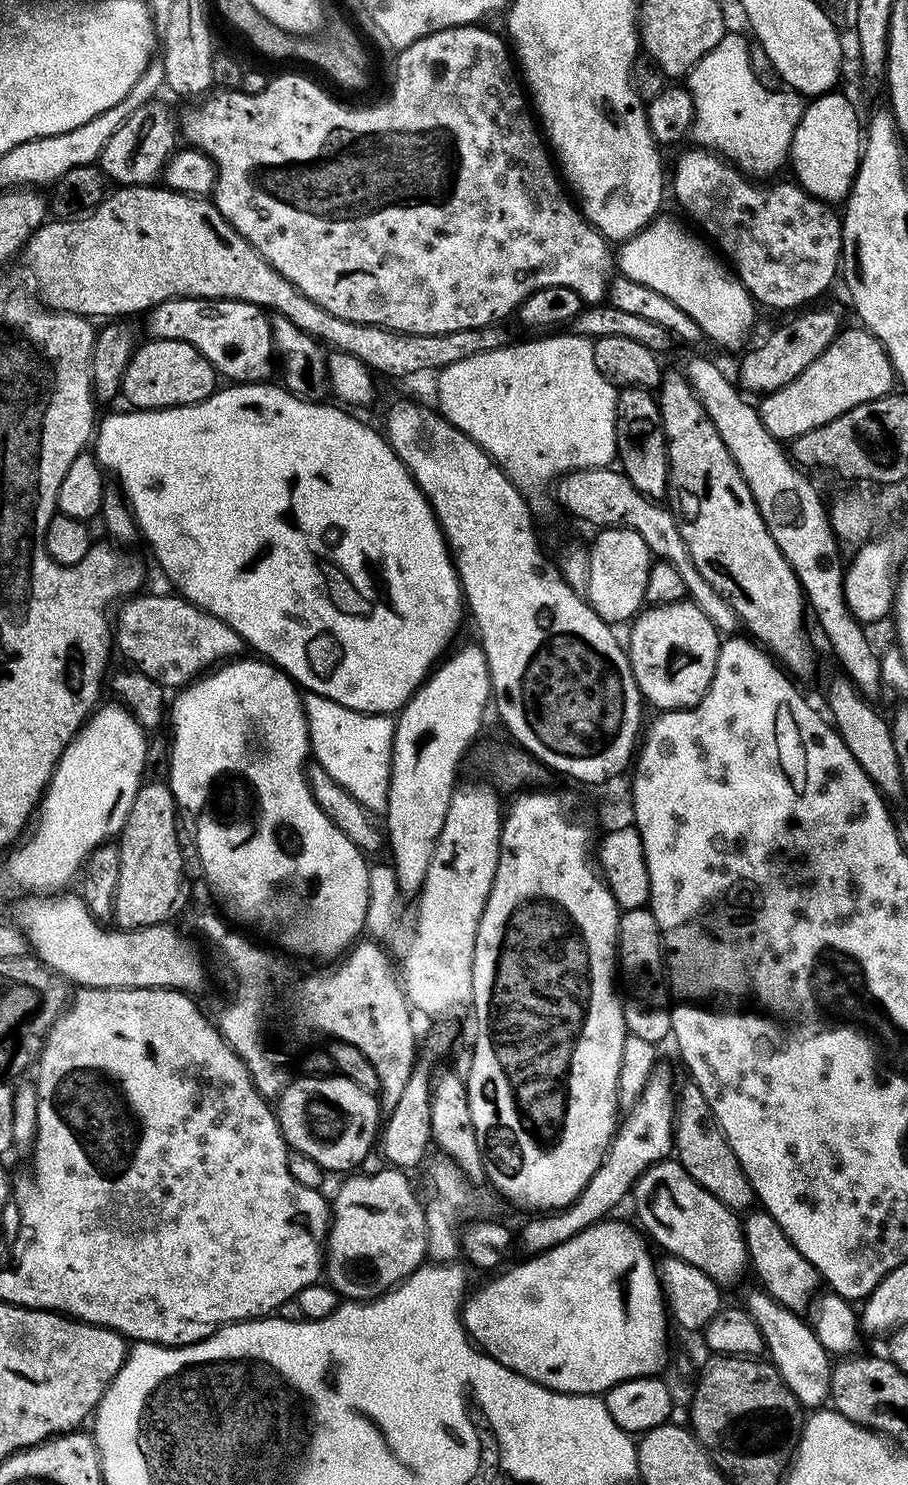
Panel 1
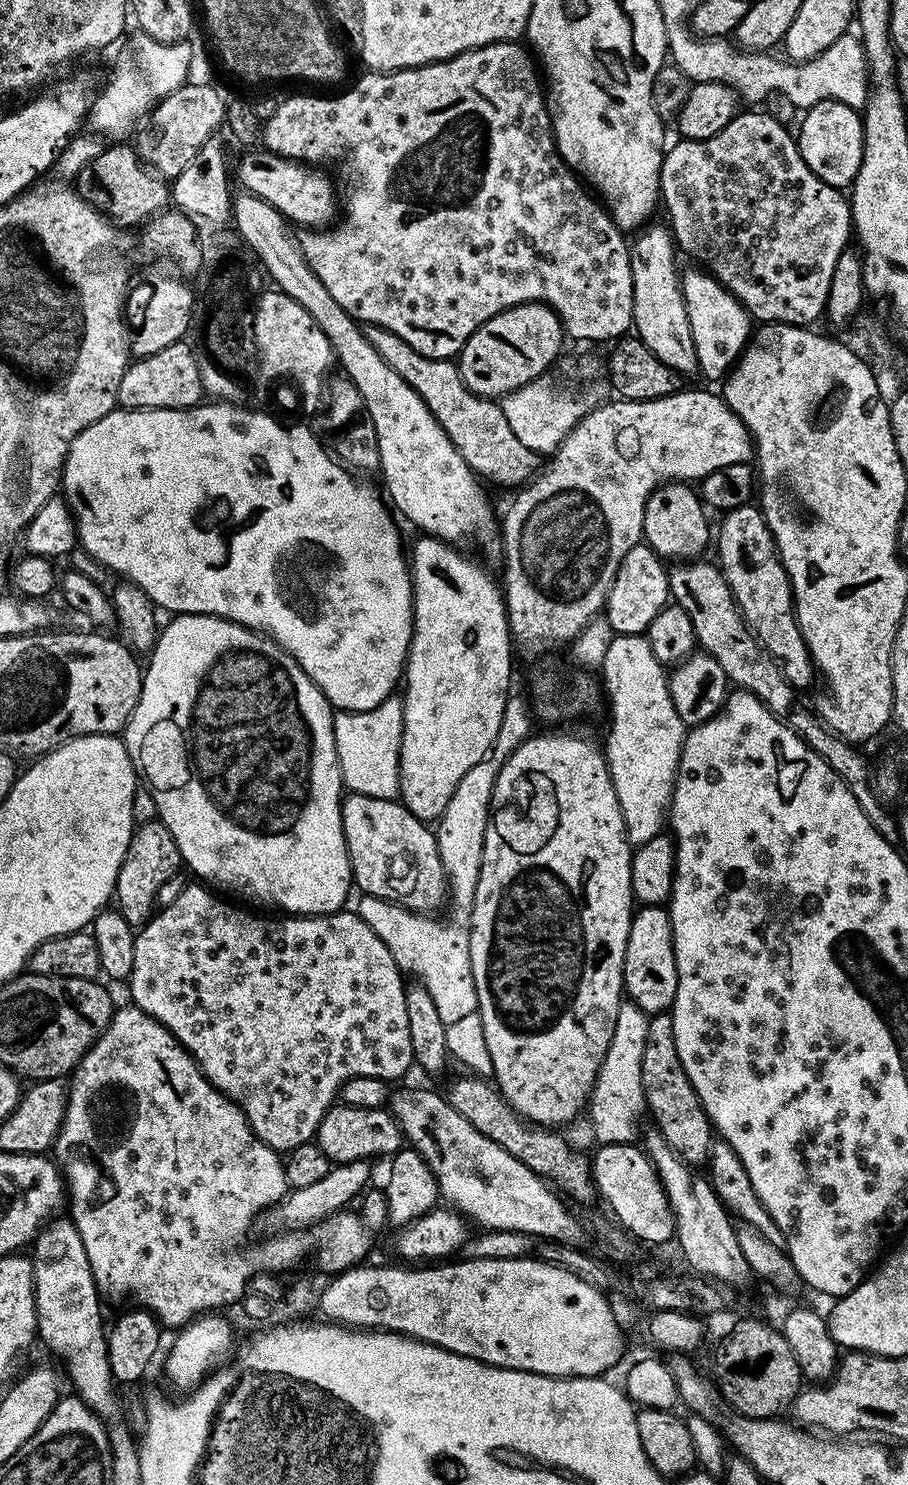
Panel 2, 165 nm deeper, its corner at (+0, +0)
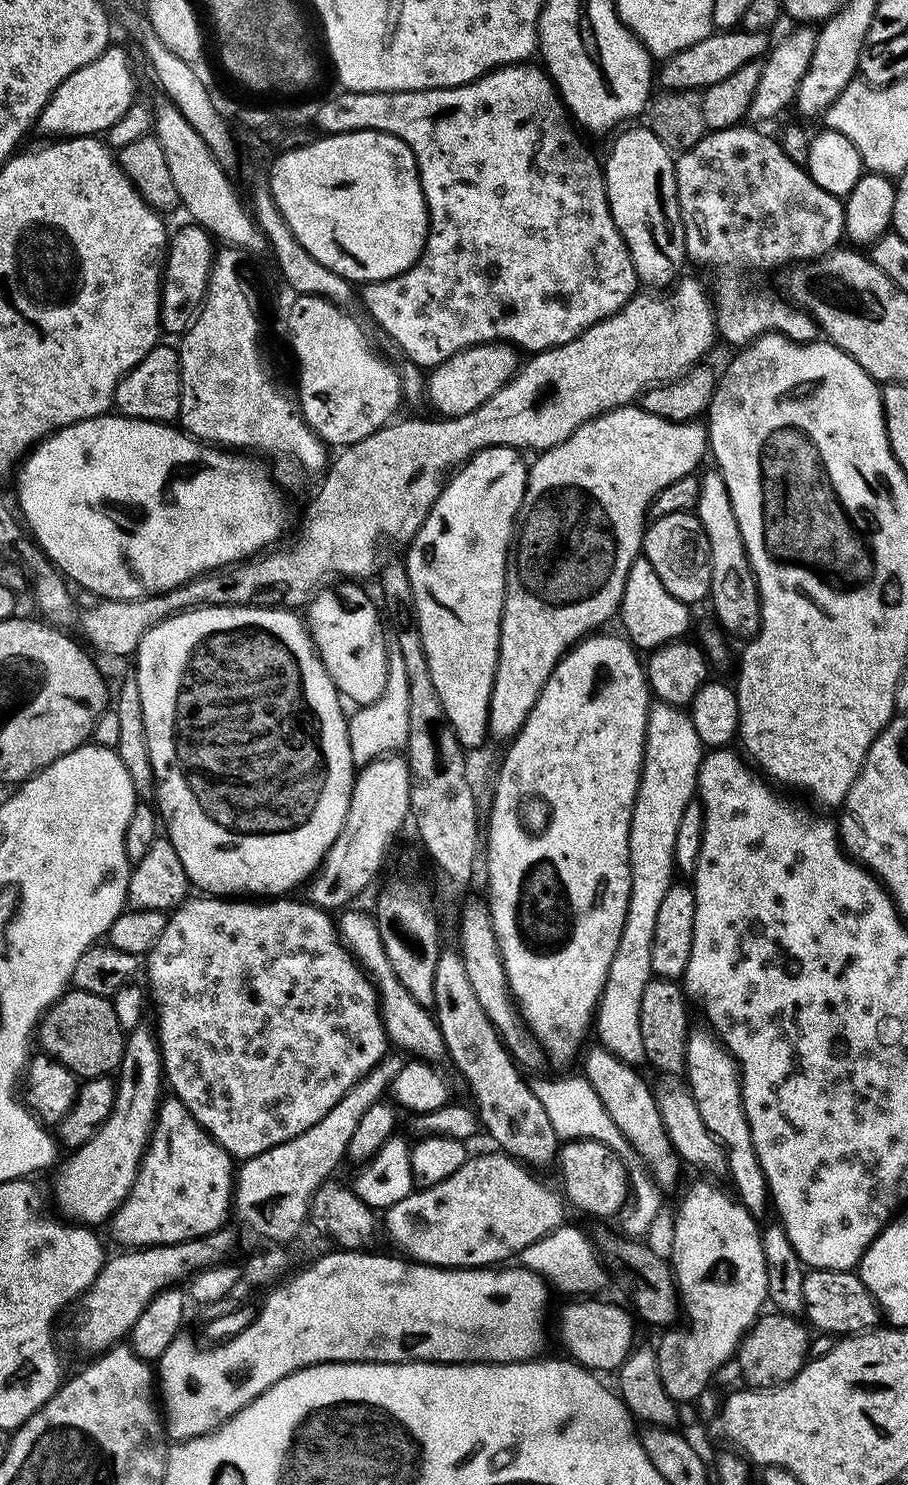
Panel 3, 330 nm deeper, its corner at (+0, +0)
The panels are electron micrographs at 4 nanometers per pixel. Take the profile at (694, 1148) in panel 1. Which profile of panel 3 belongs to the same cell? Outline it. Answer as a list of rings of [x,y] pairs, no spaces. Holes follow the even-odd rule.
[[[654,978],[650,982],[646,982],[646,991],[642,993],[642,1007],[638,1014],[638,1026],[642,1030],[644,1059],[648,1064],[652,1063],[657,1068],[657,1073],[665,1076],[680,1076],[684,1070],[686,1042],[688,1041],[690,1031],[687,1003],[689,1004],[689,1001],[686,999],[686,993],[677,981]]]

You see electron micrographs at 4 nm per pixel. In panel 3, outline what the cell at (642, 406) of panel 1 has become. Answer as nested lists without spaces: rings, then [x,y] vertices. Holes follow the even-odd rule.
[[[691,511],[666,514],[653,519],[644,529],[642,555],[654,566],[662,586],[684,604],[695,606],[710,596],[710,566],[708,565],[708,539],[702,522]]]

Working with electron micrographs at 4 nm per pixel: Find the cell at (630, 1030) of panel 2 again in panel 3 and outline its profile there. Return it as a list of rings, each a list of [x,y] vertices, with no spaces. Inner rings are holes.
[[[659,702],[649,707],[644,765],[640,771],[640,785],[632,807],[628,835],[630,898],[618,946],[614,950],[614,958],[610,958],[606,986],[600,995],[594,1017],[594,1032],[600,1035],[599,1043],[618,1059],[633,1066],[645,1061],[638,1014],[646,982],[654,979],[650,950],[654,946],[654,925],[658,923],[658,910],[662,907],[662,898],[666,898],[666,890],[670,890],[674,882],[674,838],[682,822],[682,813],[697,795],[696,779],[705,755],[704,743],[698,738],[692,717],[684,708]]]

